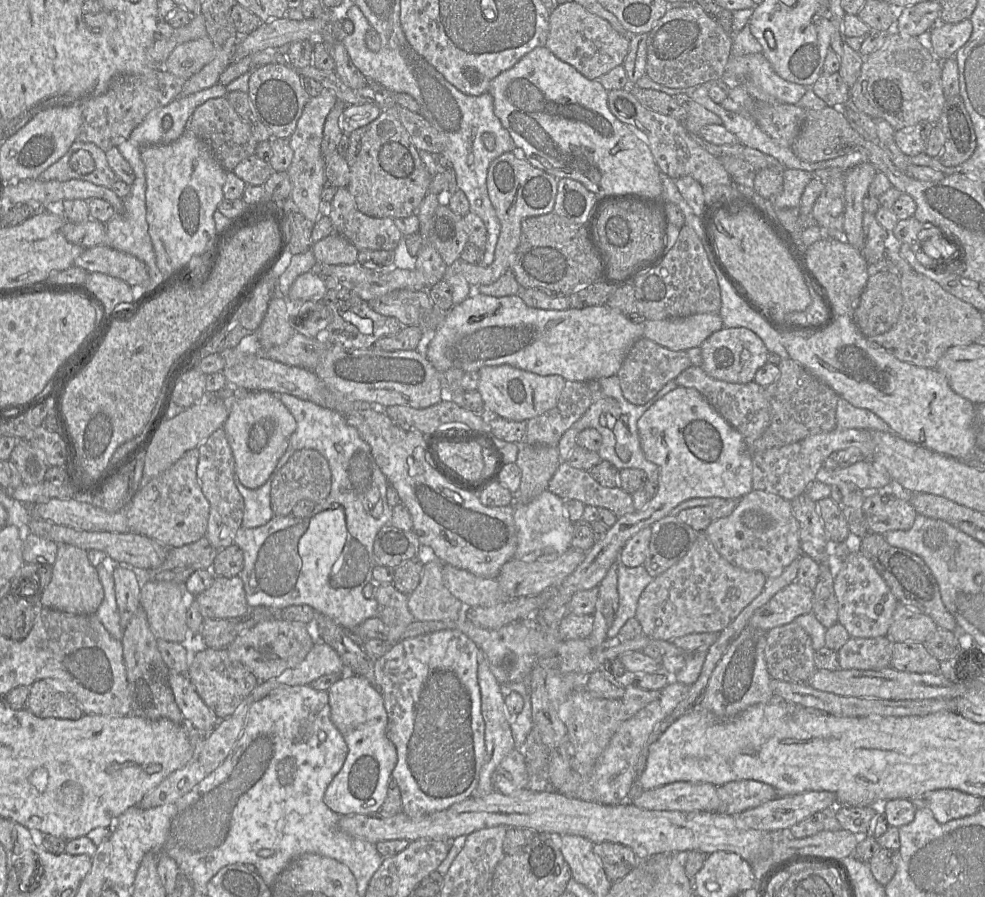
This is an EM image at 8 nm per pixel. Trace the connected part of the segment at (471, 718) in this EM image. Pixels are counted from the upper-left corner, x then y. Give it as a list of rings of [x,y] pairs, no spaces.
[[[441,630],[399,641],[391,645],[386,654],[374,662],[375,686],[382,695],[387,713],[387,737],[397,752],[397,763],[391,776],[400,790],[402,812],[408,816],[417,817],[441,811],[474,795],[486,755],[485,723],[481,713],[480,687],[477,675],[479,661],[480,650],[468,636],[458,630]]]

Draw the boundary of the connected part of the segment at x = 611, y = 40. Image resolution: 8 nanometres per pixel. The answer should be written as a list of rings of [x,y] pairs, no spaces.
[[[571,1],[558,4],[550,11],[549,33],[545,46],[586,78],[598,80],[614,67],[623,66],[630,48],[630,37],[620,34],[607,20]]]

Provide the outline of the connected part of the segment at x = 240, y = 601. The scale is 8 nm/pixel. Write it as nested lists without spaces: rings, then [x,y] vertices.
[[[239,576],[214,577],[211,587],[196,596],[195,601],[204,619],[237,618],[250,608]]]

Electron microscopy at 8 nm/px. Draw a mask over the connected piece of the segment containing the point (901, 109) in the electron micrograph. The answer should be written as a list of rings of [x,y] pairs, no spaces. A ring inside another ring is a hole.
[[[892,30],[876,50],[863,58],[860,74],[850,88],[850,105],[872,119],[887,121],[895,131],[923,121],[935,124],[946,101],[941,83],[942,62],[933,54],[925,38],[904,36]]]

